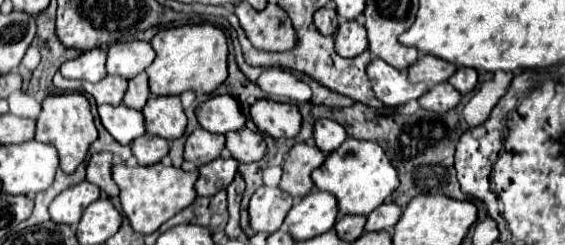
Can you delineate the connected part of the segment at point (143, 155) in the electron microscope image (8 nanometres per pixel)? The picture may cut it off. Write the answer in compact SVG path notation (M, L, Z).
M143 134L135 142L131 142L131 150L141 166L153 166L153 164L159 164L167 156L169 146L167 146L167 140L163 138Z

